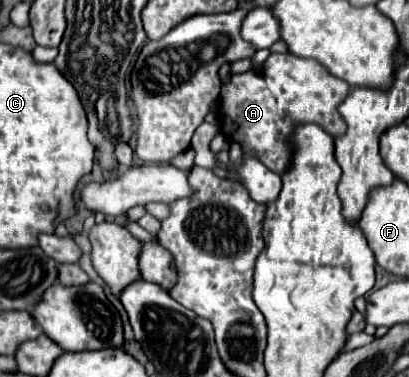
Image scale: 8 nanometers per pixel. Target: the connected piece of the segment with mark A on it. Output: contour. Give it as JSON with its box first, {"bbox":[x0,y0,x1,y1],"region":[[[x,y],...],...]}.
{"bbox":[219,53,349,173],"region":[[[271,53],[263,71],[245,71],[231,75],[219,97],[219,115],[223,131],[229,139],[241,143],[243,151],[259,155],[265,167],[283,173],[289,165],[291,147],[287,143],[297,123],[319,123],[333,137],[343,135],[343,119],[339,119],[339,99],[347,95],[349,83],[333,77],[315,59],[295,57],[293,53]]]}

